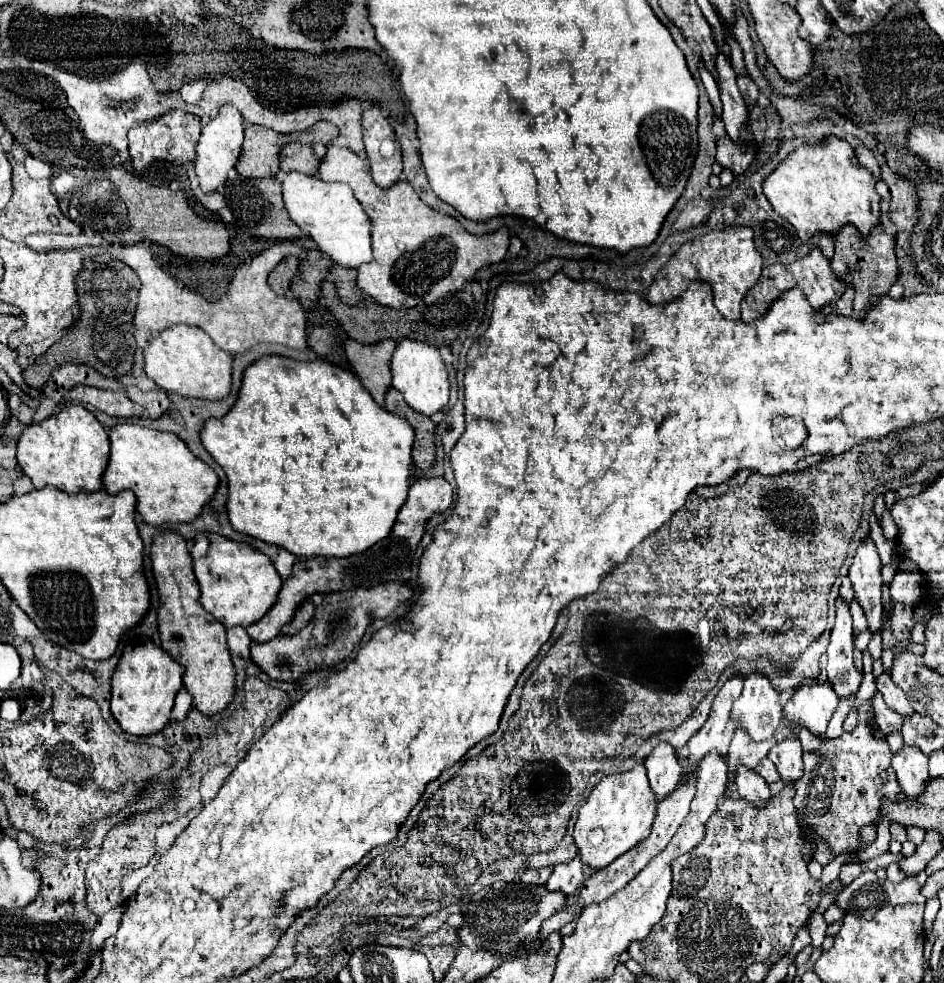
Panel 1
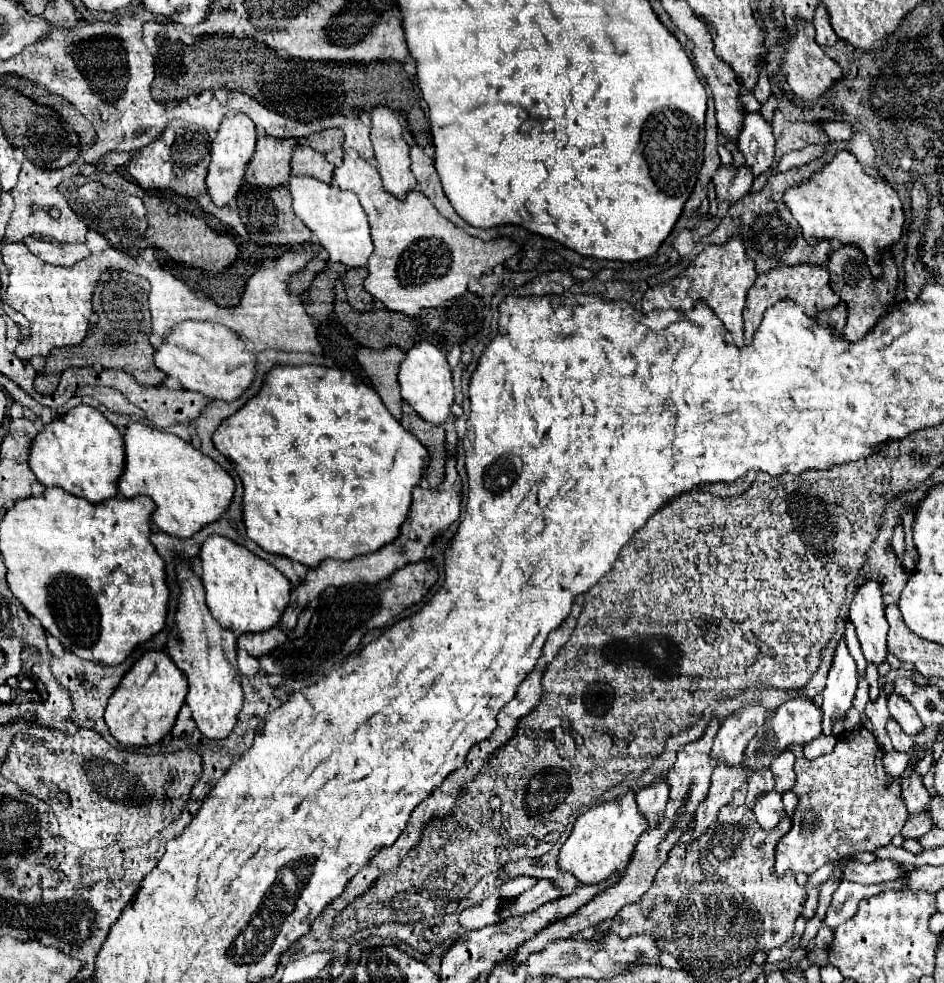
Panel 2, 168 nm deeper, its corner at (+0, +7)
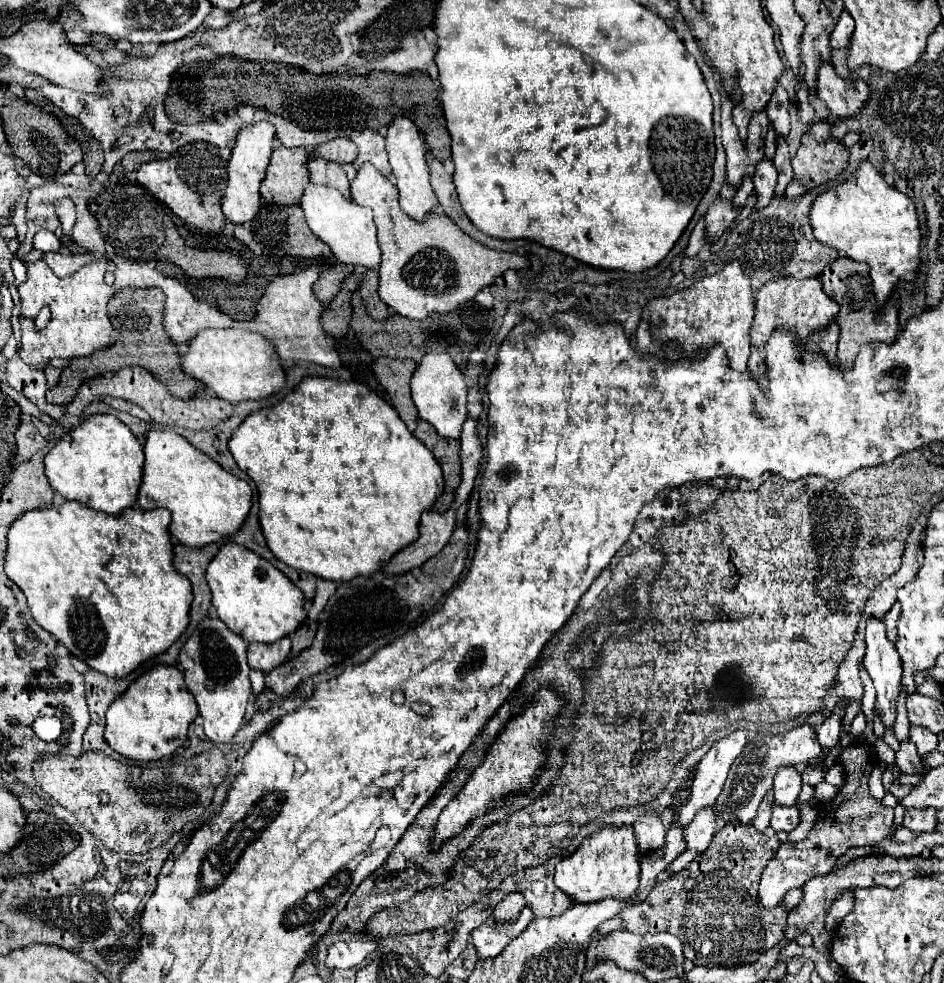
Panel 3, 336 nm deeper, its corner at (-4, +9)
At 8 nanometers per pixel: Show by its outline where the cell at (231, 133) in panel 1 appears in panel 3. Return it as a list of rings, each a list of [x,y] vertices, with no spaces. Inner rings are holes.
[[[256,122],[250,126],[244,126],[236,132],[236,142],[228,160],[228,186],[222,194],[222,212],[224,216],[234,224],[244,224],[252,220],[260,206],[260,182],[266,172],[266,164],[272,152],[272,138],[274,138],[274,126],[268,122]]]

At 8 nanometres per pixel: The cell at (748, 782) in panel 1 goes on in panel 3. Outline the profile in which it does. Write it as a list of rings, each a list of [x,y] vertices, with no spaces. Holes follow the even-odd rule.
[[[772,806],[772,818],[770,818],[770,828],[778,830],[786,830],[792,832],[796,828],[796,824],[800,822],[800,812],[796,806]]]

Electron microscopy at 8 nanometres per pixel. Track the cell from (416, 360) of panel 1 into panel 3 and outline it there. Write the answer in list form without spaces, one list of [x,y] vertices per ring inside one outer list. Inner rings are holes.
[[[424,354],[412,374],[410,390],[420,418],[430,422],[440,436],[458,440],[462,424],[466,420],[466,382],[450,354]]]

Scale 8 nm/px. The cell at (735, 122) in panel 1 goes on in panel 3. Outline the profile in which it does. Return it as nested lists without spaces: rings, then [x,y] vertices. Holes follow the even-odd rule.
[[[762,158],[756,164],[756,172],[754,172],[754,190],[758,192],[758,204],[756,208],[764,208],[766,204],[770,204],[772,196],[774,196],[774,188],[776,188],[776,180],[778,180],[778,170],[774,166],[772,160]]]

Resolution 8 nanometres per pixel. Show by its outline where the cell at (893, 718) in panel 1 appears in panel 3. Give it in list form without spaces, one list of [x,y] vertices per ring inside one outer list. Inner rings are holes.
[[[904,740],[900,742],[900,748],[896,752],[896,766],[906,772],[906,774],[912,774],[912,772],[926,772],[924,766],[918,762],[920,756],[916,752],[916,746],[910,742],[910,740]]]

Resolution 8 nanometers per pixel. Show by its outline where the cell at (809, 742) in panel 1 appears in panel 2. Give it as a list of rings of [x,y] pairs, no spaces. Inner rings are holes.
[[[820,734],[820,736],[814,738],[810,744],[804,746],[804,756],[806,756],[808,760],[814,760],[814,758],[818,758],[818,756],[828,754],[828,752],[834,748],[834,744],[836,744],[836,736],[824,736],[824,734]]]

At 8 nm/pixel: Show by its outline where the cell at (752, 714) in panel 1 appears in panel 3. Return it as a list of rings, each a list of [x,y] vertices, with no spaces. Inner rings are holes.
[[[744,728],[736,730],[736,732],[716,740],[712,744],[712,748],[708,750],[708,754],[700,760],[700,764],[696,766],[696,778],[692,784],[690,800],[688,800],[686,808],[682,808],[682,812],[680,812],[682,826],[688,826],[694,820],[694,816],[698,814],[698,810],[716,804],[716,800],[722,792],[722,786],[728,778],[730,766],[742,752],[746,738],[748,738],[748,730],[744,730]]]

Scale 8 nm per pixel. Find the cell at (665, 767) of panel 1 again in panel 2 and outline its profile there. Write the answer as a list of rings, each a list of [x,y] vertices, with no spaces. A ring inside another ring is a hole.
[[[664,778],[656,780],[650,788],[644,788],[636,794],[638,812],[646,818],[650,828],[658,828],[664,818],[664,808],[668,802],[668,784]]]

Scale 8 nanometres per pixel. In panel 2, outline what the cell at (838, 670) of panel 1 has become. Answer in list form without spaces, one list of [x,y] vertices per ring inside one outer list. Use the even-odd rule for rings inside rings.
[[[838,642],[834,664],[828,674],[826,690],[822,692],[822,734],[832,734],[832,726],[846,716],[852,706],[854,692],[858,686],[856,664],[846,648],[846,642]]]

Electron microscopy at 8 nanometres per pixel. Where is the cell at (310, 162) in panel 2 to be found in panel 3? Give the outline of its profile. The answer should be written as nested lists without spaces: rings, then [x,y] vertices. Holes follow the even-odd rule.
[[[310,158],[306,166],[308,166],[308,172],[310,172],[310,182],[332,186],[332,188],[340,190],[342,196],[350,198],[350,188],[348,188],[350,182],[348,182],[340,164],[324,160],[324,158]]]

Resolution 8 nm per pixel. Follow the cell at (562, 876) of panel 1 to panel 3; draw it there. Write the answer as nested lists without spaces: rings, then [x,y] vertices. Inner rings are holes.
[[[528,904],[522,908],[518,918],[512,922],[506,922],[506,926],[504,924],[498,926],[498,922],[490,916],[486,924],[478,926],[472,932],[472,944],[478,950],[478,958],[484,960],[484,958],[498,956],[506,948],[506,944],[514,940],[532,920],[534,920],[534,910]]]

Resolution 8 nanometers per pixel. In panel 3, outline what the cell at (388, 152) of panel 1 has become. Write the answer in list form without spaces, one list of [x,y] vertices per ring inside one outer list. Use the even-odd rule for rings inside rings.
[[[396,116],[388,130],[386,130],[386,152],[388,152],[388,160],[392,166],[392,174],[396,178],[396,188],[400,192],[400,206],[402,210],[416,218],[422,220],[422,216],[426,216],[426,212],[430,212],[438,200],[434,196],[434,190],[428,182],[428,166],[426,166],[426,146],[422,140],[422,134],[418,132],[418,128],[414,126],[412,120],[408,120],[406,116]]]

